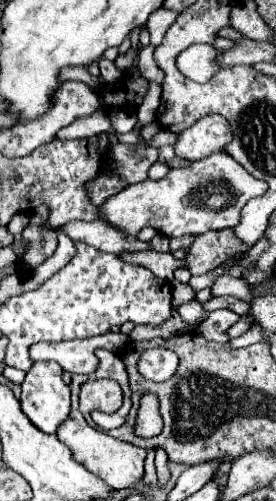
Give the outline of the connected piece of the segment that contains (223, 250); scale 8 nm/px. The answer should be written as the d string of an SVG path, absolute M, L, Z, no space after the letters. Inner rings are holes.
M232 230L224 232L206 232L204 236L196 236L192 246L188 248L186 262L192 274L206 274L216 270L228 256L238 252L248 252L250 246L236 238Z

